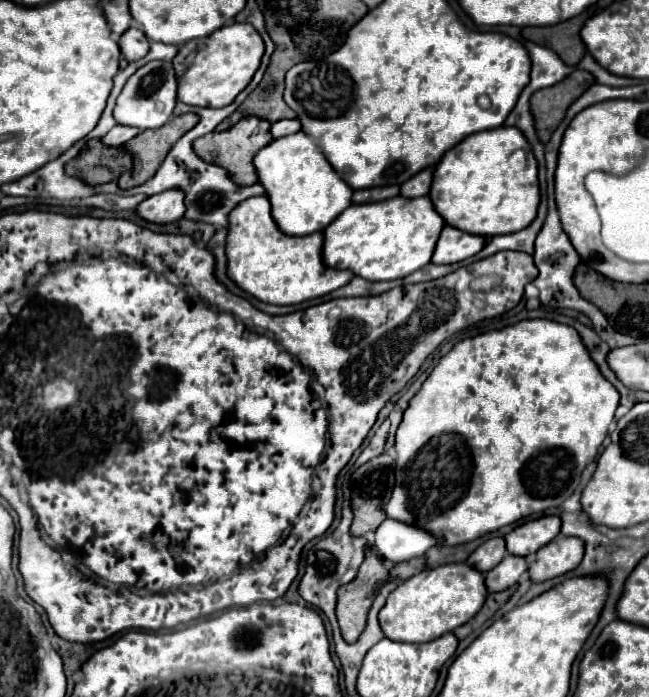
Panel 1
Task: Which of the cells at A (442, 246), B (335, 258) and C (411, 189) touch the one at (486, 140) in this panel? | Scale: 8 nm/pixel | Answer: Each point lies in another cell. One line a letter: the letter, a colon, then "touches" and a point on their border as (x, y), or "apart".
A: touches (465, 231)
B: touches (435, 210)
C: touches (431, 181)

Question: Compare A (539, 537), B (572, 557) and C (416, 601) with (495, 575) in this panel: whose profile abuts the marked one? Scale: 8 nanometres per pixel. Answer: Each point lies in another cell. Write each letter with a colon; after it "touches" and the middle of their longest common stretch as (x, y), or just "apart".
A: touches (517, 555)
B: touches (527, 566)
C: touches (484, 584)

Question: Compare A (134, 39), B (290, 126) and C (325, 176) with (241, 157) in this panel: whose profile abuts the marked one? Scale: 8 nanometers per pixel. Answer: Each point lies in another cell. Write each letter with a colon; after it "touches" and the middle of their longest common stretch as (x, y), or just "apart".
A: apart
B: touches (268, 131)
C: touches (254, 156)

